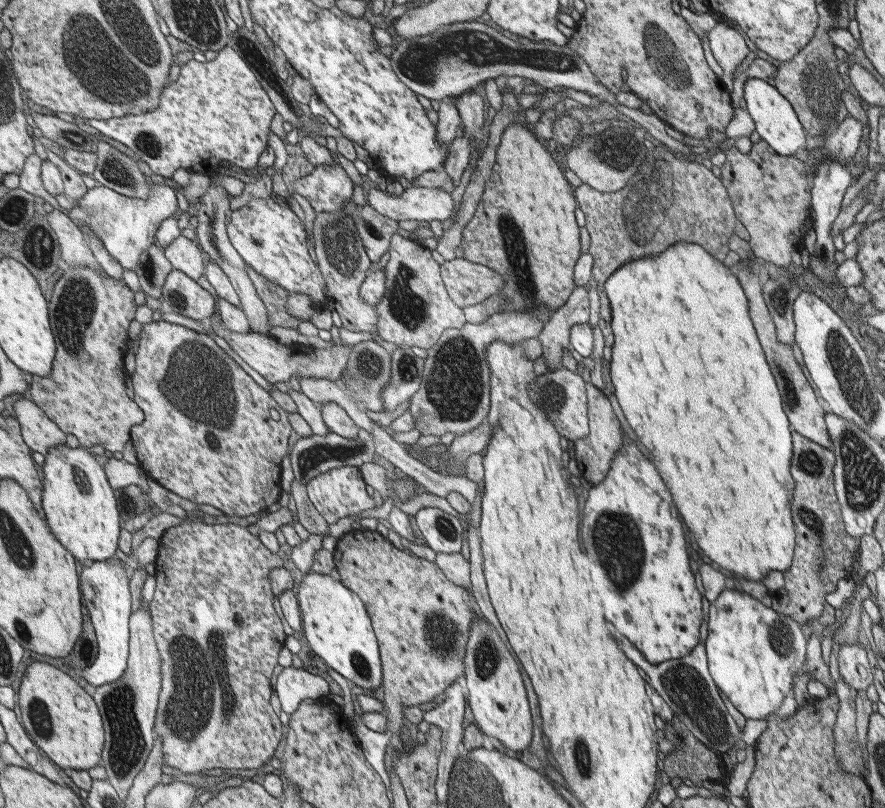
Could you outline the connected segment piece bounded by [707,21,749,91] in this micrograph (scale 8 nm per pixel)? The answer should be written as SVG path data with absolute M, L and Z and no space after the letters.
M717 21L714 28L707 33L707 40L713 58L722 70L721 81L731 91L733 73L749 50L743 38L727 22Z

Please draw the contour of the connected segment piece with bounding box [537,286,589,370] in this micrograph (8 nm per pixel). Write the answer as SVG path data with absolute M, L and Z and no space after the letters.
M587 287L573 288L572 294L560 306L552 311L543 330L537 336L541 344L545 364L551 369L562 367L561 356L569 348L570 328L574 324L587 323L589 318L589 301Z

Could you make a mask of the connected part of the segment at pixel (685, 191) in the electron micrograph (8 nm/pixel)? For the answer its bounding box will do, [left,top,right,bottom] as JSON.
[574,146,737,293]

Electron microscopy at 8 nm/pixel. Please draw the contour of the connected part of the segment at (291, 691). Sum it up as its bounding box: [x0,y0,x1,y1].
[275,667,330,714]

